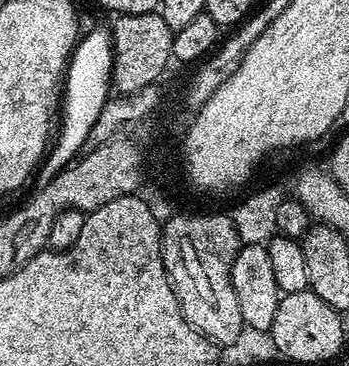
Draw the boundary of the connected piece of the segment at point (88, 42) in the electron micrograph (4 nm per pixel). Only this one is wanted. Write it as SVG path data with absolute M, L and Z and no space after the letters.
M107 27L105 29L91 29L87 34L85 33L82 34L81 40L76 44L71 54L65 74L65 84L61 89L63 130L59 133L59 142L56 145L54 142L50 146L45 160L37 169L37 177L40 177L40 182L43 183L57 176L62 169L68 168L69 162L80 152L86 136L89 135L90 129L96 123L98 116L101 115L102 108L105 107L113 89L111 80L111 66L113 64L111 29Z

